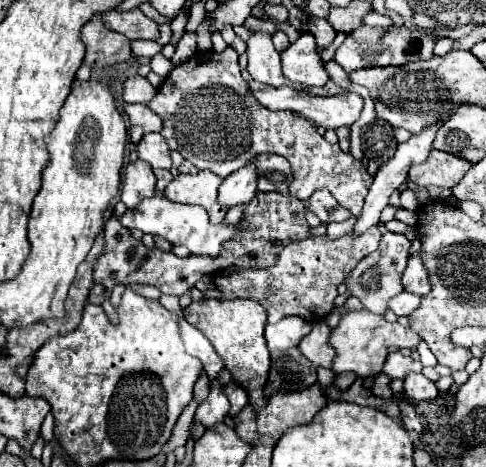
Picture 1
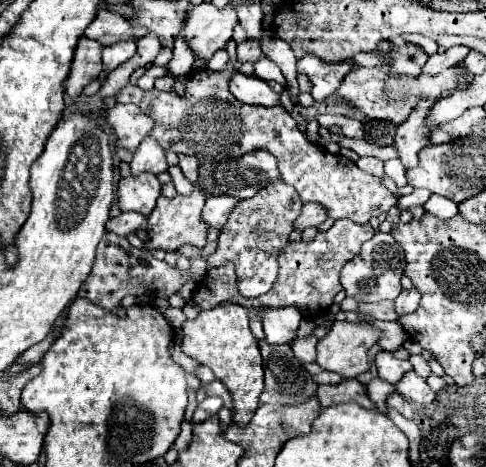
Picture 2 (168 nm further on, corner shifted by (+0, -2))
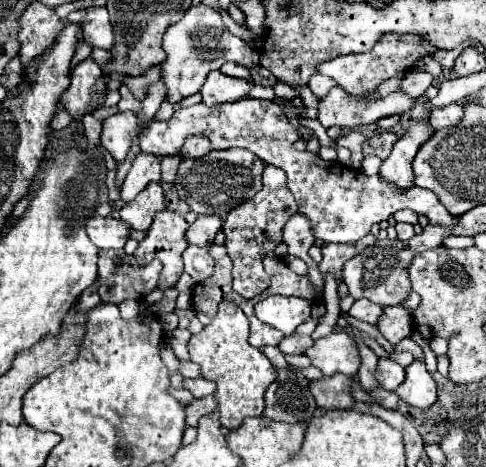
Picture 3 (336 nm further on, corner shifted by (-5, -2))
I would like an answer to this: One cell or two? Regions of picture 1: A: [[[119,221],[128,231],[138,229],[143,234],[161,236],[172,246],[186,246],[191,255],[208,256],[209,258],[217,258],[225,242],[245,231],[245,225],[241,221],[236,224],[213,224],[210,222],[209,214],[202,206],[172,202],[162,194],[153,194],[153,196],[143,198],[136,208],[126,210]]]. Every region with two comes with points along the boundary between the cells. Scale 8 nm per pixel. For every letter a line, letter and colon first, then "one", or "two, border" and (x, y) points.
A: one

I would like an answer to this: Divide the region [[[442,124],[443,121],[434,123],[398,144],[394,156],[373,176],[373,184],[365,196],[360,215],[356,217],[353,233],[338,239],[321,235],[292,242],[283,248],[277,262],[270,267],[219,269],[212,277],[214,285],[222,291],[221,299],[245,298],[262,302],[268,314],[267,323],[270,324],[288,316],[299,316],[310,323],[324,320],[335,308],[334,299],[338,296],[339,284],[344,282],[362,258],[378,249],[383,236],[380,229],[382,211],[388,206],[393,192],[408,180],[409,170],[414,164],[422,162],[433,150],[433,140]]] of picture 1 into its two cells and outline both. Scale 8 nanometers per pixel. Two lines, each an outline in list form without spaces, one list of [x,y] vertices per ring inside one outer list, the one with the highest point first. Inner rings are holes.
[[[443,121],[434,123],[432,126],[426,127],[422,132],[419,132],[419,134],[412,135],[406,142],[398,144],[394,156],[386,162],[385,166],[377,170],[378,172],[373,176],[373,184],[370,186],[368,195],[365,196],[361,213],[356,217],[353,235],[362,234],[374,226],[380,226],[382,211],[384,211],[385,206],[388,206],[393,192],[401,186],[404,181],[408,180],[409,170],[414,167],[414,164],[422,162],[430,154],[430,151],[433,150],[433,140],[442,124]]]
[[[374,226],[362,234],[347,233],[338,239],[330,239],[327,235],[308,237],[284,247],[273,266],[219,269],[212,274],[213,283],[222,291],[221,299],[245,298],[262,302],[268,314],[267,323],[275,324],[288,316],[299,316],[315,323],[332,312],[339,284],[362,258],[378,249],[382,236],[380,226]]]

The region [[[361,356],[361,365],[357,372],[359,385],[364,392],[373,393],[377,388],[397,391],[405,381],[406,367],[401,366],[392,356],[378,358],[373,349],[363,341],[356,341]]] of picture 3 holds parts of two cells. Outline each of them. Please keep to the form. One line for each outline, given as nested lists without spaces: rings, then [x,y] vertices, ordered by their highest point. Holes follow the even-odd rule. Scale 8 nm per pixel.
[[[356,341],[361,356],[361,365],[357,372],[359,385],[364,392],[373,393],[374,390],[380,388],[380,384],[375,378],[377,369],[378,356],[373,353],[373,349],[369,348],[363,341]]]
[[[392,356],[378,358],[375,378],[377,378],[380,388],[397,391],[399,385],[405,381],[406,367],[401,366]]]

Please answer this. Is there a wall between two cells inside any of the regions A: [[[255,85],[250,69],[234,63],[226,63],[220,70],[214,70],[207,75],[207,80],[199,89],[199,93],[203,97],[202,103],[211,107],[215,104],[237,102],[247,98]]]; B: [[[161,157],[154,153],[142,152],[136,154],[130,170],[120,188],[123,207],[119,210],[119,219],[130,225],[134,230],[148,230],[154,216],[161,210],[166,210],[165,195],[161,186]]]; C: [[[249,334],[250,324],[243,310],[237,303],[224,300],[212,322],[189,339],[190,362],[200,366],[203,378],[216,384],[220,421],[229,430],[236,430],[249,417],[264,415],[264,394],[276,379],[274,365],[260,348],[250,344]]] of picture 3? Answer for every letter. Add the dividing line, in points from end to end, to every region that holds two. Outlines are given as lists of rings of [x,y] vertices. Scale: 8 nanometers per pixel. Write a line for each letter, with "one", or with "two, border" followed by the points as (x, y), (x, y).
A: two, border (220, 70), (222, 73), (231, 76), (251, 79)
B: two, border (160, 183), (158, 181), (151, 181), (130, 200), (124, 202)
C: one

